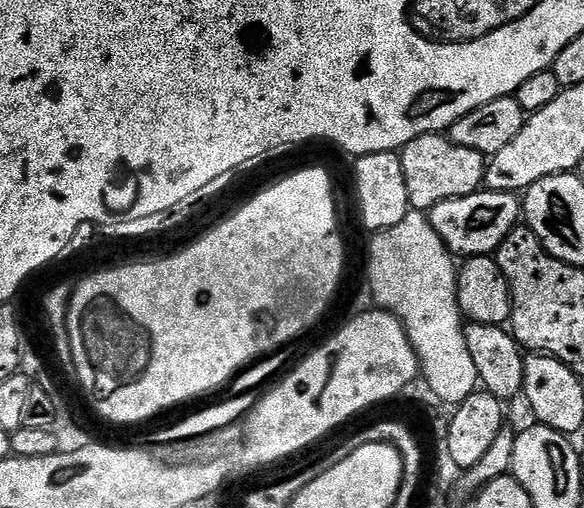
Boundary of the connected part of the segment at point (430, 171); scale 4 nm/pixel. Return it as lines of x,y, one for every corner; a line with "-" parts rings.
437,133
414,137
414,141
407,143
399,152
399,157
402,161
402,173
406,173
406,193
411,210
428,213
442,201
473,195
475,191
484,187
486,156
474,149
466,149
466,145
454,145
454,141
448,138
447,134

